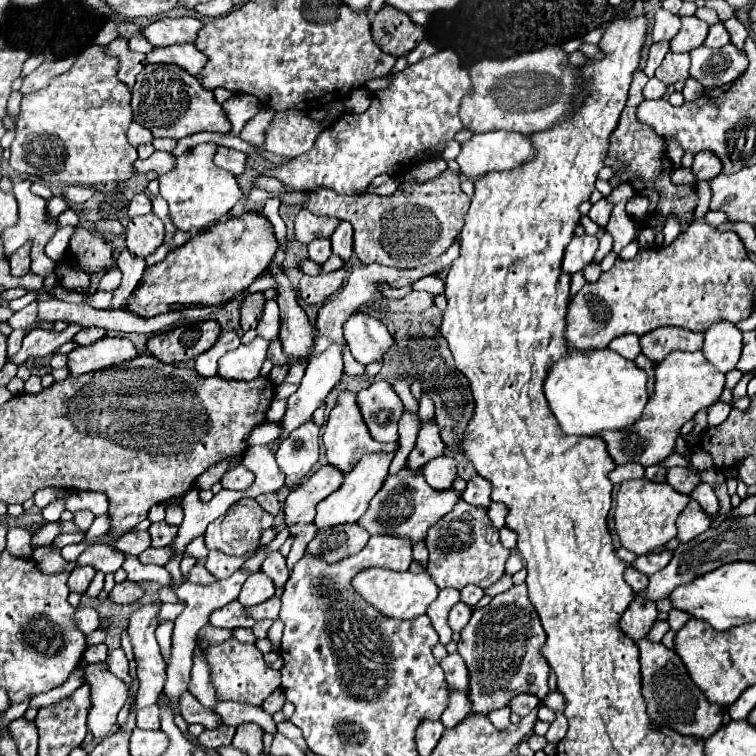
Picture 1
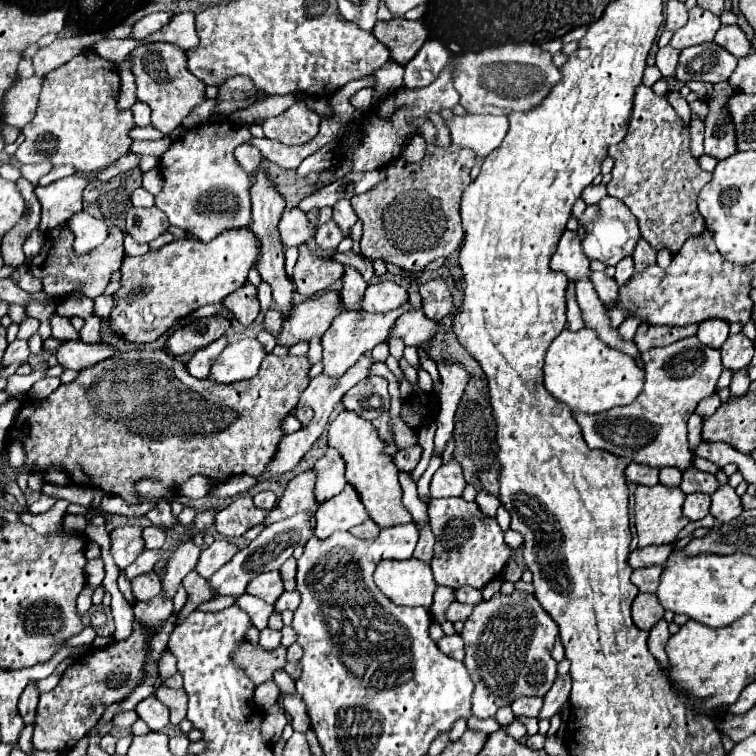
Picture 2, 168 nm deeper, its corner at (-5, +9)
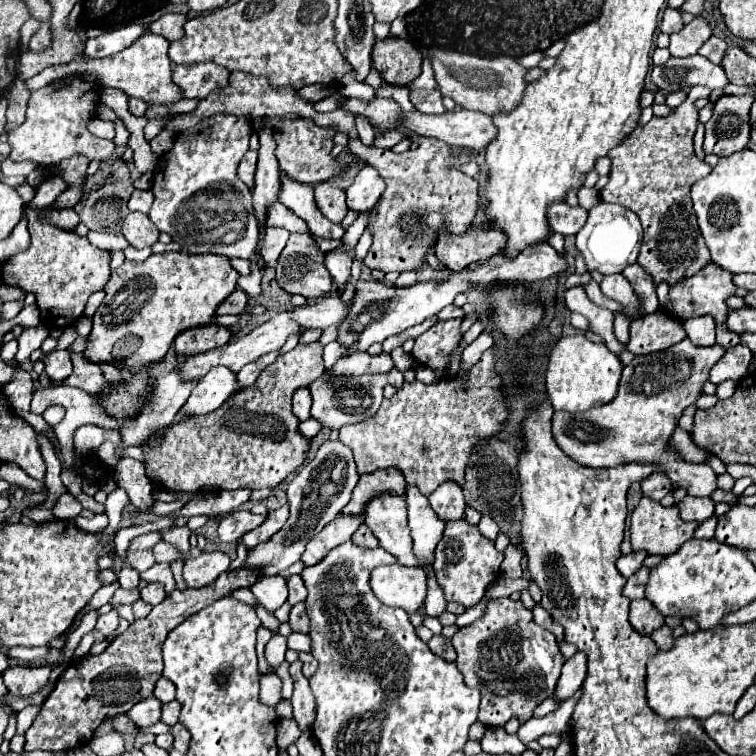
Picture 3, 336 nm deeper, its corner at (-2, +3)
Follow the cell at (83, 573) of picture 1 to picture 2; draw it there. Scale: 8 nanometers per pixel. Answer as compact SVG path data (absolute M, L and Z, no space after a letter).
M101 558L87 560L87 564L85 564L85 578L87 578L87 584L95 588L95 586L101 584L103 576L105 576L105 572L103 572L103 560L101 560Z

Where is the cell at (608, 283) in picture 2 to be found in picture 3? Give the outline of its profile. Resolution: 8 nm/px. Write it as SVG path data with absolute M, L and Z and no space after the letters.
M616 314L616 320L614 320L614 332L616 332L616 338L622 342L622 344L628 344L630 336L628 336L628 324L630 320L622 314Z

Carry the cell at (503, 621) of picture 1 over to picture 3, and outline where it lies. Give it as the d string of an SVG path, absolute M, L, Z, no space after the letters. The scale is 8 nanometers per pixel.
M510 598L490 600L484 608L482 618L472 622L470 626L460 628L454 634L452 646L458 652L456 664L458 664L460 672L464 674L466 686L476 688L482 694L478 720L484 726L504 726L510 718L518 718L520 724L530 720L534 708L554 692L562 664L566 662L566 658L562 656L562 652L556 644L556 636L552 632L546 632L544 628L540 628L532 620L532 612L526 610L520 600L514 602Z

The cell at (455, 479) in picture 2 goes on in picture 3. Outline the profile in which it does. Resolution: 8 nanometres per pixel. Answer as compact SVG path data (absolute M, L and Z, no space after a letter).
M454 482L442 484L442 488L438 488L438 492L432 492L432 496L428 500L440 520L446 522L446 520L464 518L466 502L462 496L462 488L458 488L458 484L454 484Z

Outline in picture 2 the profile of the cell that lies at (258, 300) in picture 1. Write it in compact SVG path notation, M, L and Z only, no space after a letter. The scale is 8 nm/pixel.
M245 284L233 294L229 294L223 304L235 314L235 318L243 326L251 326L253 320L259 316L259 302L257 302L257 288L253 284Z

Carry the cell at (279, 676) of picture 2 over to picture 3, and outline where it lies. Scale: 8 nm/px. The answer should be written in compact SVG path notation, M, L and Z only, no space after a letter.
M274 634L270 638L270 642L266 644L266 650L264 650L264 656L266 656L268 664L272 668L278 668L284 660L284 652L286 652L286 638L280 636L280 634Z

